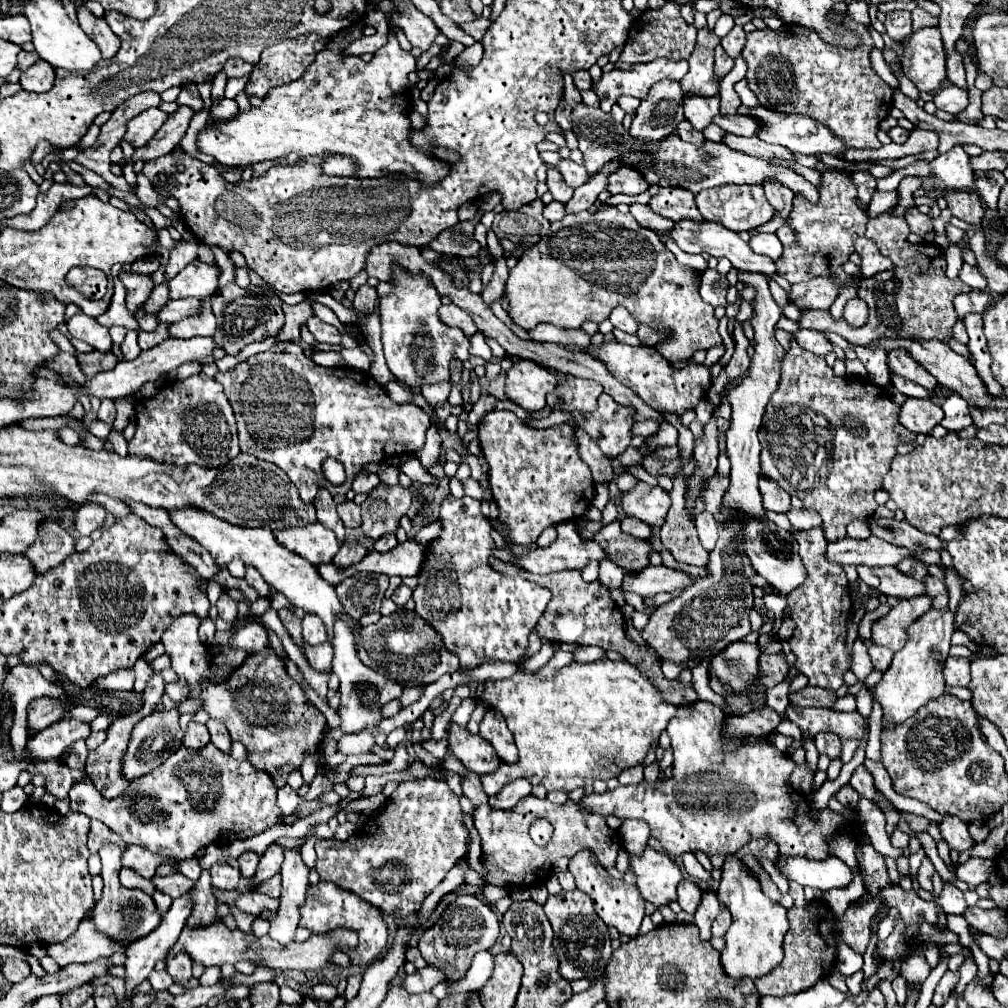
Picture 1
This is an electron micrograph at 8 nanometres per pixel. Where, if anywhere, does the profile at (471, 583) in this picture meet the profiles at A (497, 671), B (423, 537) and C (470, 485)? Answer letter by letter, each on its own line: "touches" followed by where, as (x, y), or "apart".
A: touches (491, 662)
B: touches (440, 531)
C: touches (473, 498)

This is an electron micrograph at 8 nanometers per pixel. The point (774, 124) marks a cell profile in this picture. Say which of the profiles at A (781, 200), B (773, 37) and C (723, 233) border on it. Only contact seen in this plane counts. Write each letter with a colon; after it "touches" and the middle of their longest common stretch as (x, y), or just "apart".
A: apart
B: touches (809, 117)
C: apart

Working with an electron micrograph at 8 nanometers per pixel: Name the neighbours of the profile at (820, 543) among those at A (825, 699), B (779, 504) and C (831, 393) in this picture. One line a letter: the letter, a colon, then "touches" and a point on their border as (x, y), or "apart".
A: touches (821, 687)
B: apart
C: touches (824, 534)

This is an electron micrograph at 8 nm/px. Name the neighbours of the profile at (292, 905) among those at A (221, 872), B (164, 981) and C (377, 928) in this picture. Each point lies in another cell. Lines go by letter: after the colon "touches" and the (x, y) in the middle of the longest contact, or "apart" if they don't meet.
A: apart
B: apart
C: touches (302, 906)

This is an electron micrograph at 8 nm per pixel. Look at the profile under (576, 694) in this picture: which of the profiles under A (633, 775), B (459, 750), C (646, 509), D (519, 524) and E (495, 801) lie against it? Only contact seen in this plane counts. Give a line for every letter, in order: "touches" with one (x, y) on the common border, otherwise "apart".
A: touches (628, 768)
B: touches (492, 772)
C: apart
D: apart
E: touches (512, 781)

